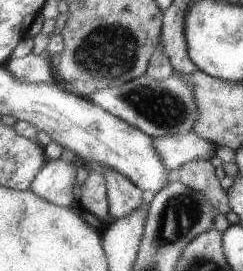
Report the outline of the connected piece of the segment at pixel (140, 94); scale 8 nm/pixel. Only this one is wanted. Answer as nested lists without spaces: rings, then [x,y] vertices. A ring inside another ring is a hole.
[[[177,71],[165,80],[157,80],[145,74],[123,86],[101,88],[85,98],[101,106],[103,110],[111,112],[117,118],[122,118],[131,126],[140,128],[153,139],[157,136],[167,136],[167,134],[190,133],[201,116],[197,98],[195,98],[195,88],[191,88],[184,74]]]

